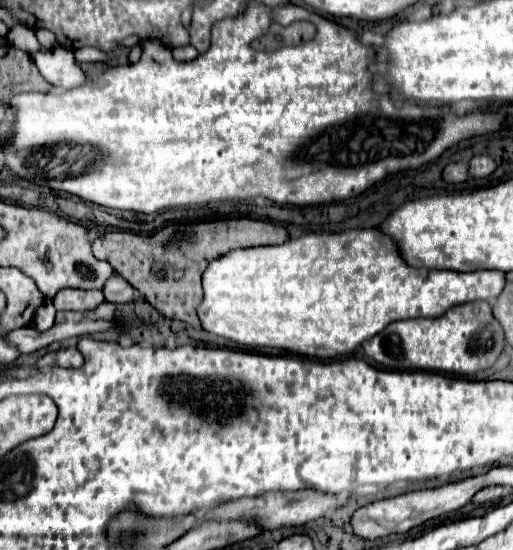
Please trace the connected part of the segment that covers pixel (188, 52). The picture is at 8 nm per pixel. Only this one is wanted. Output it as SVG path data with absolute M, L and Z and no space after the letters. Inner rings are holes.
M181 46L181 48L173 48L173 58L175 60L193 60L197 58L197 50L193 46Z

